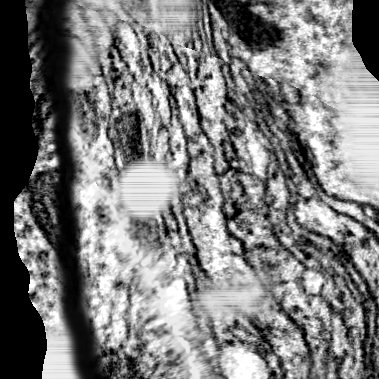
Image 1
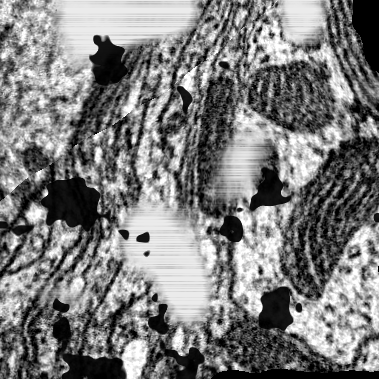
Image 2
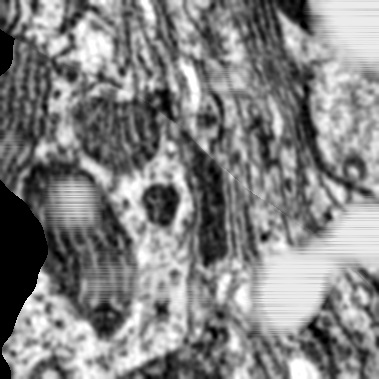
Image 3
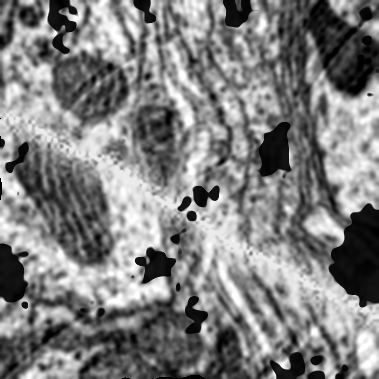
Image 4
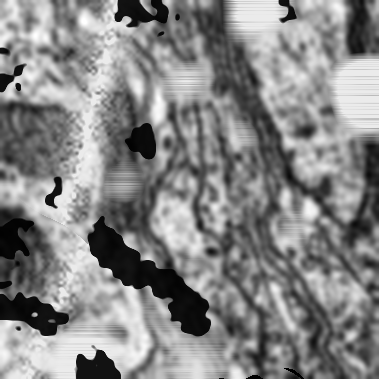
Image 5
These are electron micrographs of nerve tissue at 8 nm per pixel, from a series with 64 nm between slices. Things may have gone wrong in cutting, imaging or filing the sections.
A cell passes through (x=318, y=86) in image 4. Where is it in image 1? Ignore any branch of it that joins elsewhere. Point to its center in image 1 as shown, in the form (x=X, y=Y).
(x=266, y=11)

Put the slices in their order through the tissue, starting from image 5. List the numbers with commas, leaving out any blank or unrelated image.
5, 2, 3, 1, 4

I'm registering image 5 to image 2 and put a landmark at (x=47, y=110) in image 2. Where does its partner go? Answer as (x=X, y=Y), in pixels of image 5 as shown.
(x=315, y=137)

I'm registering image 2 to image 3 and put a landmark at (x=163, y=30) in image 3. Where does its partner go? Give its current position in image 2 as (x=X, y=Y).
(x=232, y=12)

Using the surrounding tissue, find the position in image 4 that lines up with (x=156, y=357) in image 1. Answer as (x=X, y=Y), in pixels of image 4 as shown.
(x=210, y=332)

